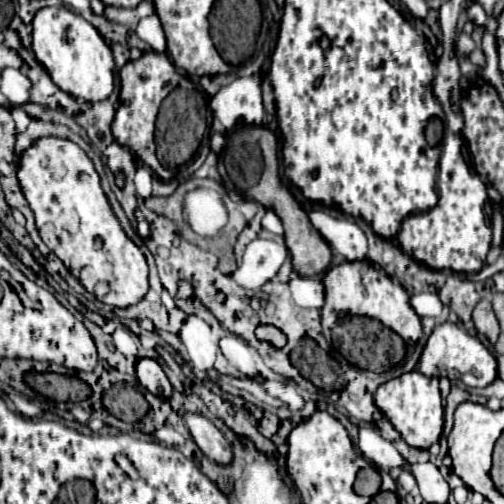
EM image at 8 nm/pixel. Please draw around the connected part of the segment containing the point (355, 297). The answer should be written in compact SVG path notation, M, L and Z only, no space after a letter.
M356 261L356 263L340 263L334 265L330 271L324 275L324 307L322 307L322 323L328 325L330 313L352 313L352 315L364 315L380 321L394 333L398 333L408 345L414 345L422 337L422 323L416 311L408 303L408 293L400 287L394 285L388 275L380 269L374 269L370 261Z

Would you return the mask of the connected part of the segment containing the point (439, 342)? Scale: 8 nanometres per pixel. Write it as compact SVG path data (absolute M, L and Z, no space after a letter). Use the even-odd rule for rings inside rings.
M440 323L432 329L422 355L418 359L418 371L428 377L446 377L450 381L462 381L468 387L486 387L496 379L496 359L480 343L480 339L462 331L456 323Z

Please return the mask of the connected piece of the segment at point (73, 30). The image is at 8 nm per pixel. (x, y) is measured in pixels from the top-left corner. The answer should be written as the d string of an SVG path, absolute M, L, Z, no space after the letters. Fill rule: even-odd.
M44 7L32 21L32 51L52 81L68 95L104 101L114 89L114 59L102 35L78 13L66 7Z

